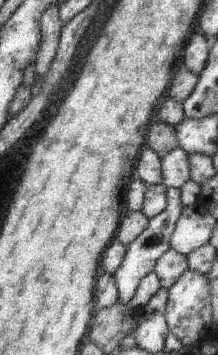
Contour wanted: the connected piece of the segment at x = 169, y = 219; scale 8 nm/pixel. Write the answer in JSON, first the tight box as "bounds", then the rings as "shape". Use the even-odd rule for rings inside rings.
{"bounds":[114,188,183,304],"shape":[[[167,188],[166,197],[166,209],[156,217],[149,219],[146,229],[134,241],[131,241],[130,245],[127,245],[126,255],[124,255],[122,265],[114,272],[114,281],[116,282],[116,289],[118,289],[118,303],[127,304],[134,297],[140,281],[148,273],[154,271],[158,258],[171,248],[171,235],[178,218],[182,215],[183,205],[180,200],[180,190],[178,188]]]}

